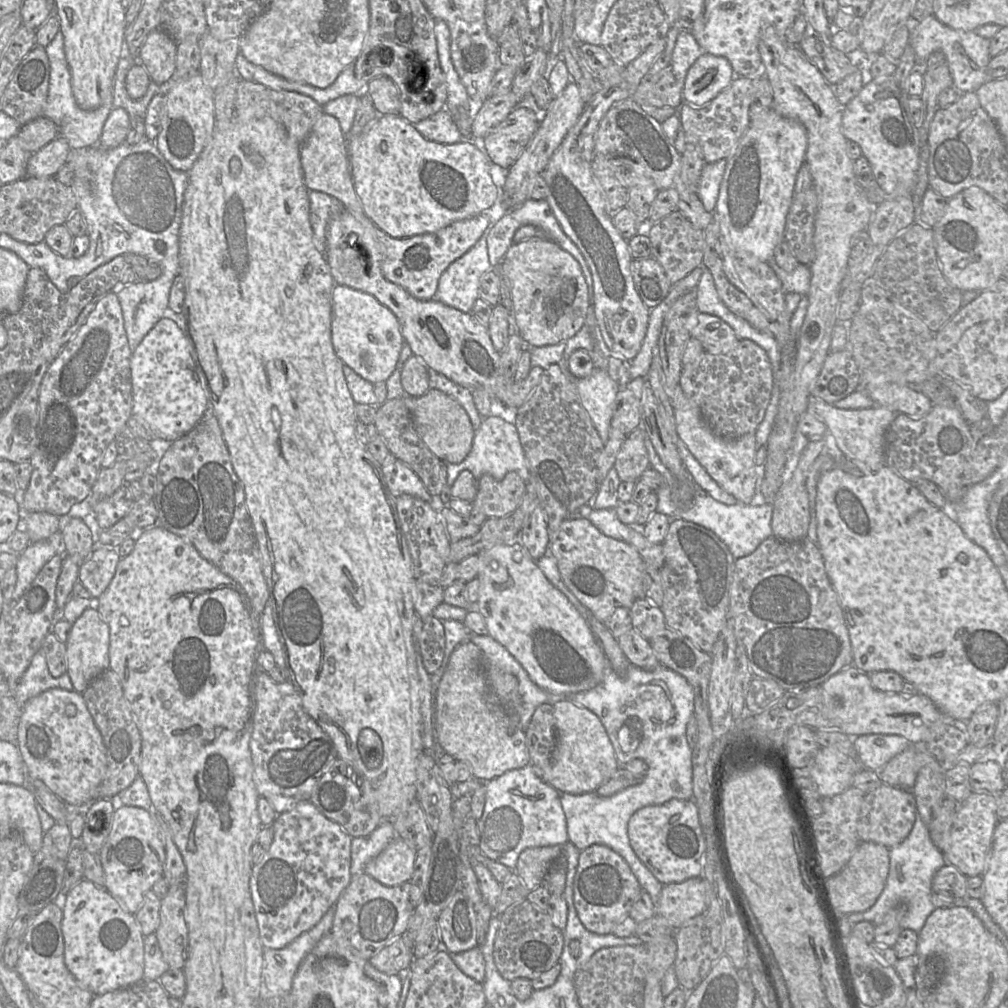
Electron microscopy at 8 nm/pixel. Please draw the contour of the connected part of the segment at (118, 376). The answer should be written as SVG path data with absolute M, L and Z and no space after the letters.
M111 290L98 301L42 379L39 389L39 444L30 459L32 473L23 496L23 513L47 512L58 517L68 516L73 505L90 495L107 446L132 416L131 356L122 308L117 294Z

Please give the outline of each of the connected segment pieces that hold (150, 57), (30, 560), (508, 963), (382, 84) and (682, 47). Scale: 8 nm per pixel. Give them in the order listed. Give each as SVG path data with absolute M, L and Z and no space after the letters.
M151 31L138 51L138 61L157 84L167 82L176 71L177 42L165 31Z
M57 531L47 539L30 543L18 556L16 564L17 582L12 602L17 603L27 587L36 578L42 567L56 554L65 555L61 531Z
M524 900L499 915L493 948L494 962L500 975L510 982L518 978L533 980L559 963L563 942L562 931L553 925L547 912Z
M379 76L370 80L365 88L379 115L398 114L399 92L395 83L388 77Z
M689 30L680 31L671 54L670 69L682 90L690 67L704 53Z

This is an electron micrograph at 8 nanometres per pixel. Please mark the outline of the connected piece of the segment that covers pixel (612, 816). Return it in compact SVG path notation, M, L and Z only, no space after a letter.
M460 621L442 622L445 631L445 651L441 666L431 675L433 746L431 750L427 750L427 753L435 758L436 763L445 754L436 736L436 695L451 653L463 642L474 643L488 662L518 679L521 697L518 728L521 731L526 731L535 709L544 703L553 705L558 701L568 700L592 711L603 724L619 765L625 765L639 758L646 762L648 771L640 783L610 797L599 796L596 792L581 795L561 793L560 802L566 817L568 841L580 851L593 844L605 845L615 851L628 864L641 889L649 894L655 906L663 884L633 851L627 827L631 816L640 808L661 805L671 799L690 800L693 796L692 749L686 739L686 726L694 713L692 686L683 676L662 665L651 671L630 665L624 675L617 674L607 666L602 682L596 687L566 695L552 694L533 683L521 664L491 636L474 634Z

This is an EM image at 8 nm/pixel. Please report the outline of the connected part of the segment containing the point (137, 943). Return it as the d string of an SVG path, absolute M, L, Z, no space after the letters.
M86 879L73 886L66 895L61 929L65 964L94 996L144 979L144 935L135 915L125 911L105 888Z

